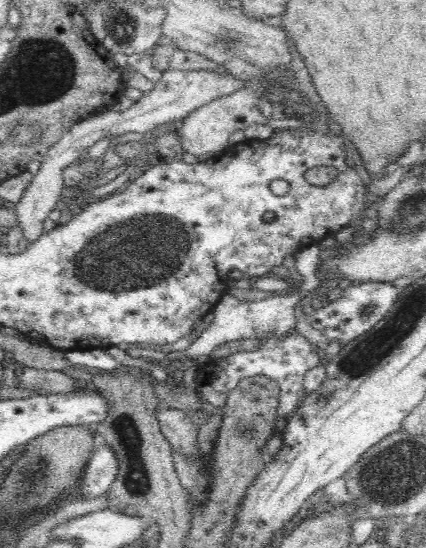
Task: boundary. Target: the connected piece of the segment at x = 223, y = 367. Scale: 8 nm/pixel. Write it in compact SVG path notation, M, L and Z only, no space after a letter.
M291 327L282 337L268 337L268 339L259 339L258 342L260 347L254 351L238 351L228 357L212 359L208 364L201 366L195 375L195 391L207 403L215 407L225 407L230 391L244 378L266 377L273 379L281 391L277 416L290 417L298 410L302 399L309 394L303 384L305 373L325 362L323 349L314 346L295 327Z

